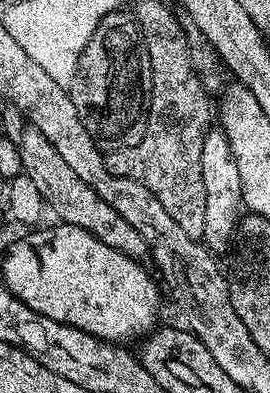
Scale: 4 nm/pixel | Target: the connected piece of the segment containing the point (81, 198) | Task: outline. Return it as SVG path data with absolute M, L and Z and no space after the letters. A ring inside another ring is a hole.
M27 125L25 129L18 142L18 158L22 161L21 173L26 174L36 184L45 205L50 210L54 209L55 219L76 228L84 228L84 232L92 232L96 240L108 244L108 248L116 248L116 252L124 252L124 256L145 259L148 251L144 236L140 236L140 232L136 232L136 228L132 228L132 224L128 224L128 220L124 220L124 216L120 216L116 208L96 196L96 192L92 192L92 188L88 188L88 184L84 184L84 180L80 180L80 176L76 176L76 172L68 168L68 164L64 164L60 152L56 152L56 148L48 144L46 137L35 126Z

